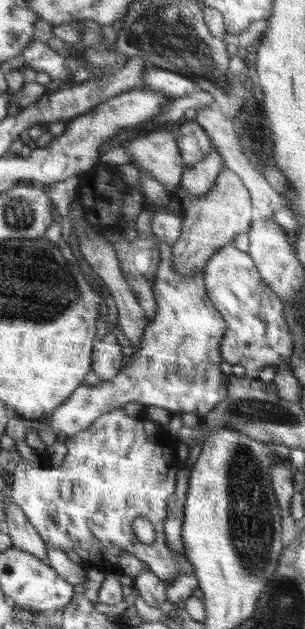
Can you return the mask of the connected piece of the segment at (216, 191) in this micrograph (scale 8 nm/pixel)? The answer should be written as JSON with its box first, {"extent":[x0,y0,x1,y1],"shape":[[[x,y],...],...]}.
{"extent":[171,166,254,277],"shape":[[[223,166],[213,186],[205,195],[199,195],[197,203],[186,208],[180,239],[172,245],[171,262],[174,272],[179,277],[193,277],[201,271],[203,276],[209,259],[215,252],[232,245],[237,235],[249,233],[254,220],[252,211],[252,201],[247,187],[235,172]]]}

